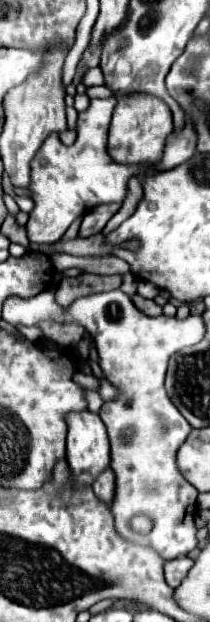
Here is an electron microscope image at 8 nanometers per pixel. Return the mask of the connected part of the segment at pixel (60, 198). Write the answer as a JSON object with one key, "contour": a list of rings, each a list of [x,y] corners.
{"contour":[[[114,96],[106,100],[92,100],[88,110],[78,114],[78,138],[72,146],[64,146],[58,140],[58,134],[50,134],[32,158],[32,180],[28,184],[28,190],[30,198],[34,200],[34,208],[26,224],[30,242],[58,242],[68,230],[68,226],[74,222],[74,218],[84,214],[86,208],[94,208],[98,204],[108,202],[122,202],[126,196],[128,178],[138,172],[147,171],[147,168],[140,164],[120,164],[110,158],[106,142],[114,106]]]}

